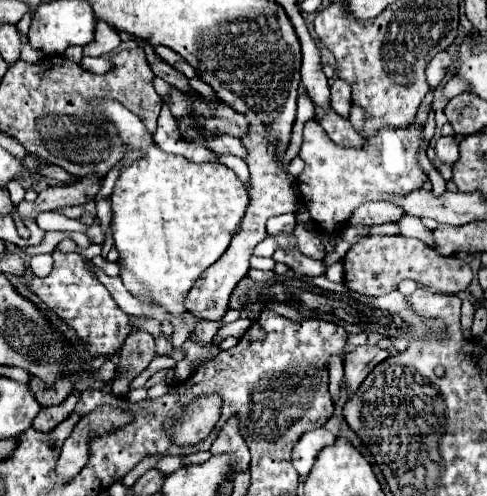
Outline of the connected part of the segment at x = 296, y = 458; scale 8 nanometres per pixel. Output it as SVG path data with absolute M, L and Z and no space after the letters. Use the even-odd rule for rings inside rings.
M317 428L317 430L305 432L305 436L301 436L301 440L293 448L293 466L301 478L305 478L307 472L313 468L321 448L325 448L327 444L333 444L333 442L335 442L335 436L325 428Z

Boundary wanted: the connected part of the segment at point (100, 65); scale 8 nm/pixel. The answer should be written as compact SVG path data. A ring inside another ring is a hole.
M83 56L81 60L81 66L93 74L105 74L111 70L111 60L109 58L89 58L89 56Z

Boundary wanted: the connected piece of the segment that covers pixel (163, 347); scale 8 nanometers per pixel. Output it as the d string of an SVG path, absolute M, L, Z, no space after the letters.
M161 332L161 334L155 338L155 356L167 356L171 350L173 350L171 338L167 338L165 332Z

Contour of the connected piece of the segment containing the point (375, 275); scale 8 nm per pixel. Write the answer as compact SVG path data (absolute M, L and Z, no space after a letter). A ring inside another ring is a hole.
M363 236L343 256L345 286L365 296L383 296L397 288L399 280L411 278L441 294L457 294L471 282L471 268L457 256L439 256L433 248L417 238L405 236Z

